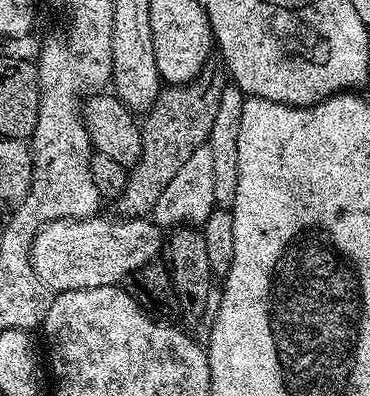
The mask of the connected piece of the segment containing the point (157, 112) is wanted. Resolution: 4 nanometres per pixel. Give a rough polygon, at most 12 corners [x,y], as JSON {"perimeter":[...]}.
{"perimeter":[[220,69],[162,89],[140,123],[143,152],[115,199],[152,215],[163,188],[208,143]]}

